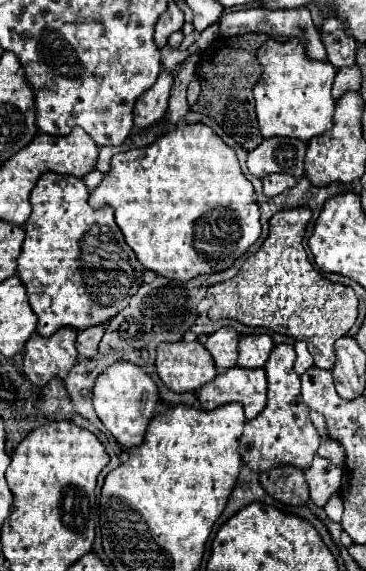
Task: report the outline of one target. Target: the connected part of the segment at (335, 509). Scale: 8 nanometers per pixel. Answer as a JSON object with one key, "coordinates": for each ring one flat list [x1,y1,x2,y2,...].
{"coordinates":[[332,496,330,504,324,510,326,510,326,514,328,514,328,518,332,522,340,522,340,518,342,518,342,498,340,496]]}

